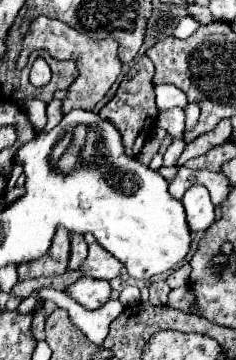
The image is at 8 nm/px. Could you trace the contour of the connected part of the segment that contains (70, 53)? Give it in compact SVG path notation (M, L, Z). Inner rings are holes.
M39 16L37 20L33 20L33 24L23 40L23 50L17 60L17 68L25 68L29 55L35 50L47 50L57 60L75 60L79 74L71 84L71 90L67 90L67 96L63 100L61 110L63 110L63 114L69 114L75 108L93 110L95 104L99 100L103 100L103 96L109 92L109 88L113 86L113 82L117 80L117 76L121 72L121 60L117 56L117 48L119 48L119 44L113 42L113 38L93 40L87 34L83 34L83 32L79 32L59 20ZM77 84L83 84L83 86L77 86Z

